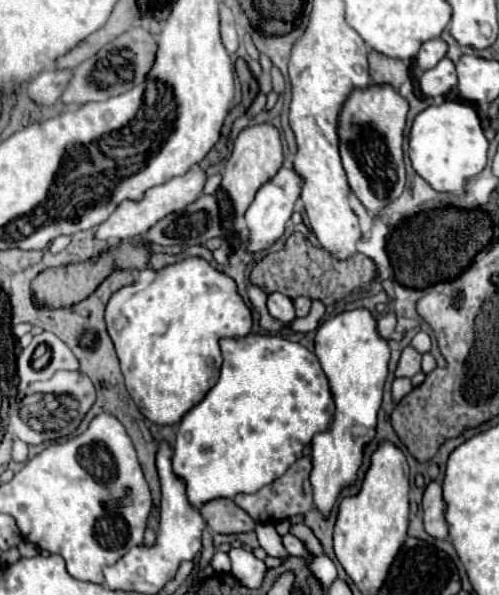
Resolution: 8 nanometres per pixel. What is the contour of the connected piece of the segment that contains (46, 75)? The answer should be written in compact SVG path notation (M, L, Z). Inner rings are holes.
M45 70L27 86L29 98L39 106L55 106L71 80L71 70Z

